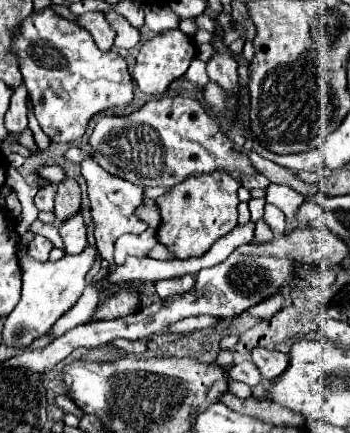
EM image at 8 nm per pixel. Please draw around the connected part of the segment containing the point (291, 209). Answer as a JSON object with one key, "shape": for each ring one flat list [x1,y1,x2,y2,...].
{"shape":[[271,183,267,187,265,199,267,199,267,203,273,203,273,205,281,207,287,213,287,219,293,219,297,207,305,201,305,197,301,193,297,193,297,191,293,191,291,187,287,187,287,185,275,185,275,183]]}

